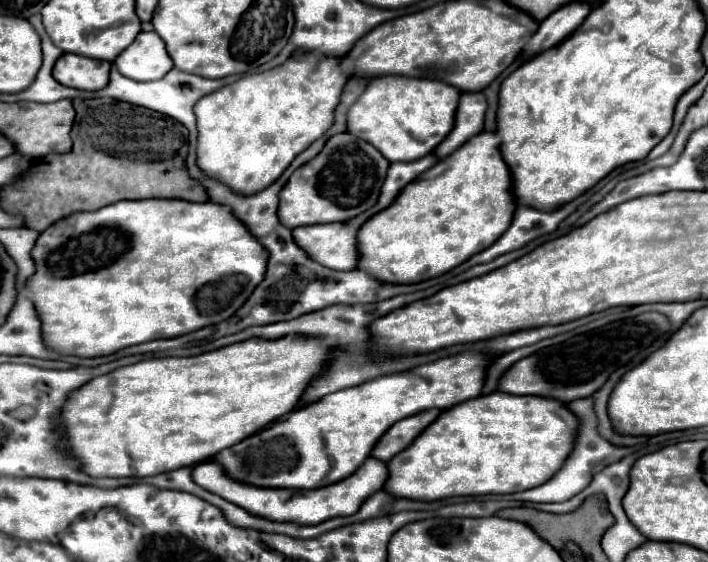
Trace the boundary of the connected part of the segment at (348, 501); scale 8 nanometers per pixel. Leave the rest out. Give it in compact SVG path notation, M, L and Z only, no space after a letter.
M369 457L353 475L349 475L343 481L337 481L333 485L311 489L311 491L297 491L297 489L253 489L253 485L241 485L241 481L233 481L231 477L225 477L225 469L213 461L199 463L193 467L193 479L195 483L203 485L207 491L221 495L223 499L241 505L253 515L271 519L271 521L295 521L299 525L317 525L325 519L341 517L341 515L353 515L359 511L359 505L383 489L385 477L389 477L389 469L385 469L385 461L379 461L375 457Z

